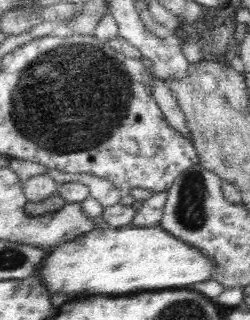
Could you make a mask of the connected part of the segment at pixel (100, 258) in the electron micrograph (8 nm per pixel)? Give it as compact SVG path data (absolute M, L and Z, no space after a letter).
M95 227L90 233L63 243L62 246L52 247L42 263L42 286L50 293L66 293L68 299L80 295L124 295L124 293L138 293L138 291L154 291L154 289L182 289L190 283L210 281L212 275L218 273L218 264L215 263L200 248L184 243L171 232L158 227Z

